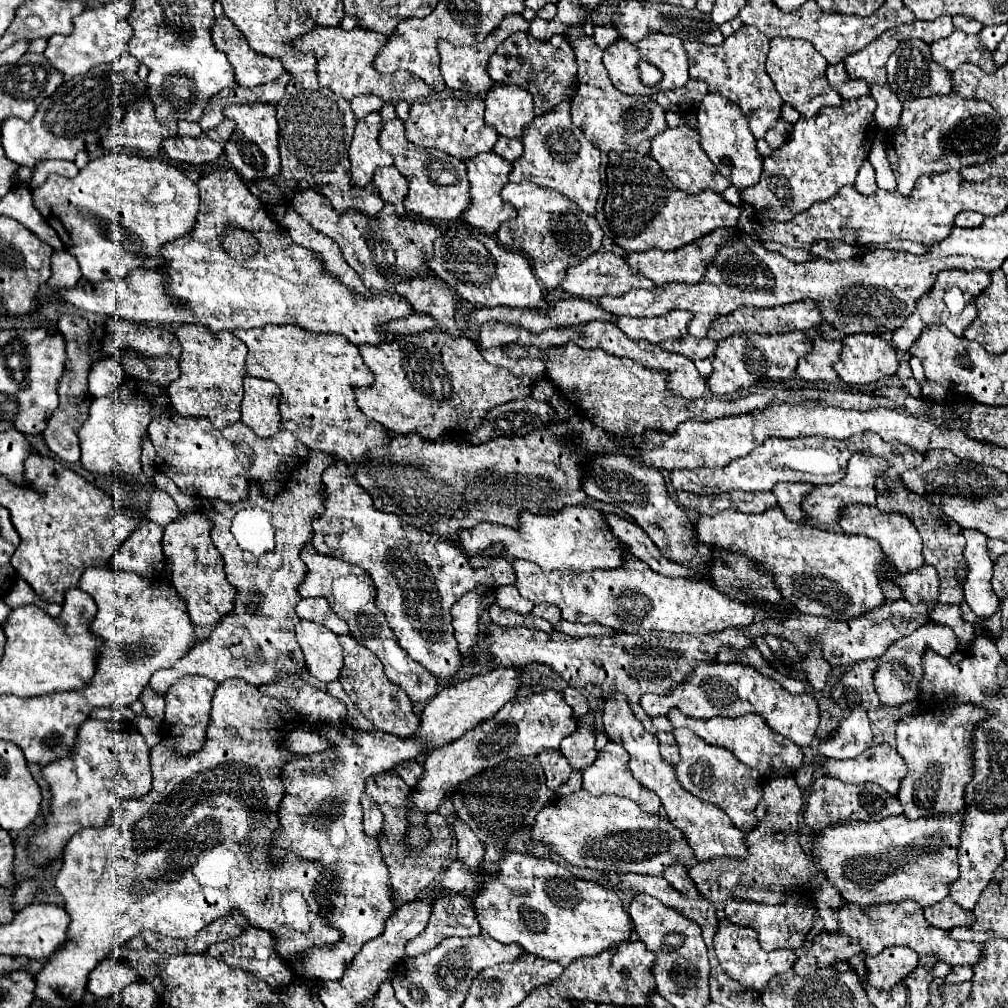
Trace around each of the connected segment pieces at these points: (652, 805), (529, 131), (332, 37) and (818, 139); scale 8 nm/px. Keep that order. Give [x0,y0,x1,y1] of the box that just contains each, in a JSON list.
[[583,741,661,815],[509,101,601,215],[295,27,433,103],[741,97,877,223]]

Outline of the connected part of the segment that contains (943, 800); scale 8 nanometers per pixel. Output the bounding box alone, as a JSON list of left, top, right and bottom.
[897,703,991,819]

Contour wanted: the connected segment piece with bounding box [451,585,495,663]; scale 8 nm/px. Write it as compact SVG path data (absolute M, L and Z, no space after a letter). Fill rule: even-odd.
M481 585L481 589L473 589L465 593L453 607L451 607L451 617L453 617L453 627L455 627L455 637L459 643L459 651L463 653L465 661L473 663L471 647L475 633L479 633L479 617L481 611L485 611L491 603L495 601L493 591Z

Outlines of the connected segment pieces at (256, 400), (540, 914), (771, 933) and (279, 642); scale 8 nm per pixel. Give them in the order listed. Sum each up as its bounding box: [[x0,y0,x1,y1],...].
[[241,377,281,437],[471,853,633,967],[725,885,819,951],[149,451,331,697]]

